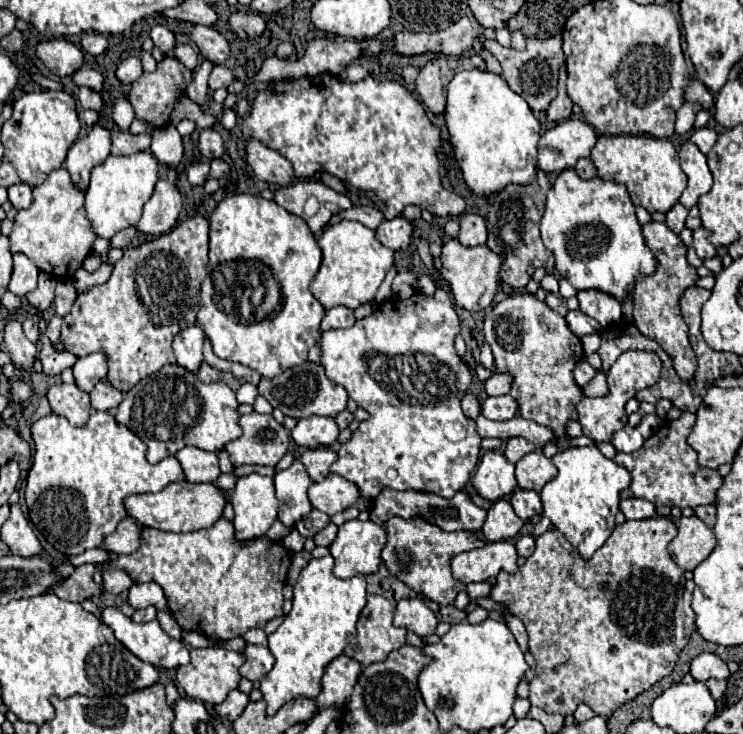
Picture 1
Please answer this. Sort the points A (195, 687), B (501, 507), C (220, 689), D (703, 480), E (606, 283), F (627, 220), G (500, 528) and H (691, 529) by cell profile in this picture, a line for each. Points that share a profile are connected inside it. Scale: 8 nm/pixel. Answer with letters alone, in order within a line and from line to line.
A C
B G
D
E F
H

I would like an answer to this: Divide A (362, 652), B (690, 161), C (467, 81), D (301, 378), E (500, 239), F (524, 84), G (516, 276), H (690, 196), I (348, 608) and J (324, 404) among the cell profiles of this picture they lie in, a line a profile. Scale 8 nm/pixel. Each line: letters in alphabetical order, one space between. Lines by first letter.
A
B H
C
D J
E G
F
I

